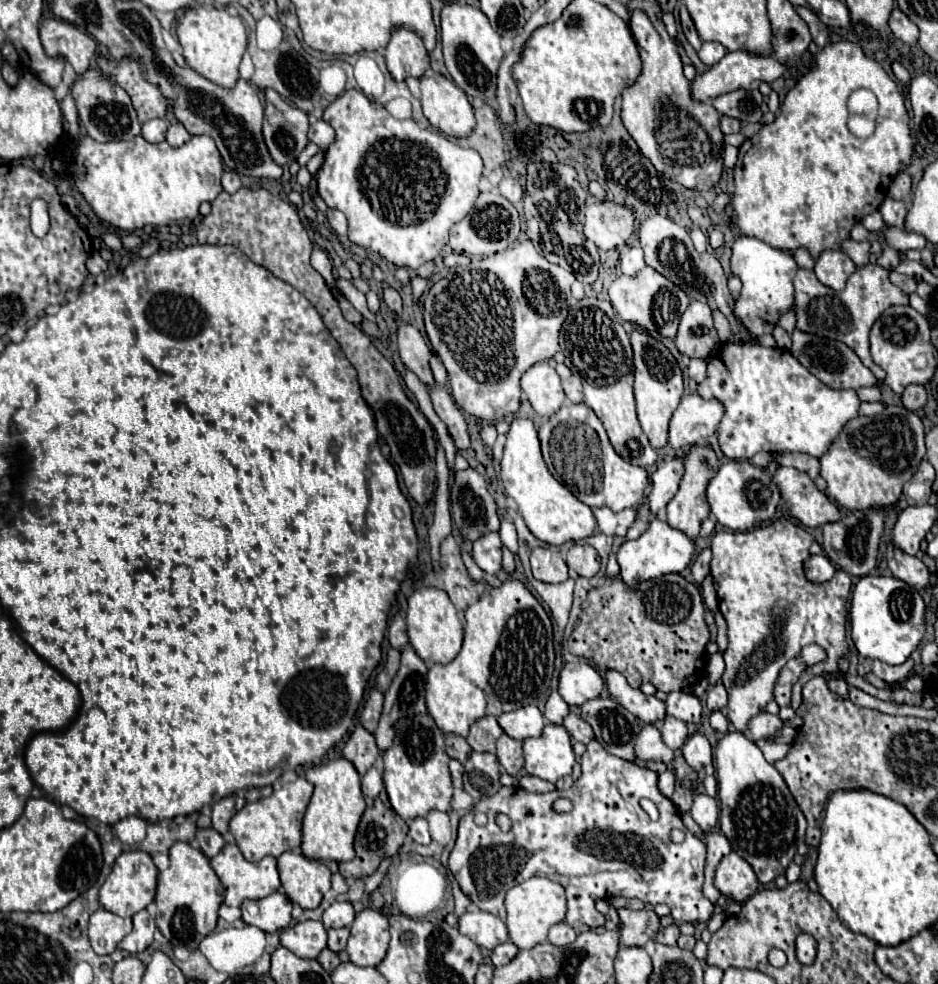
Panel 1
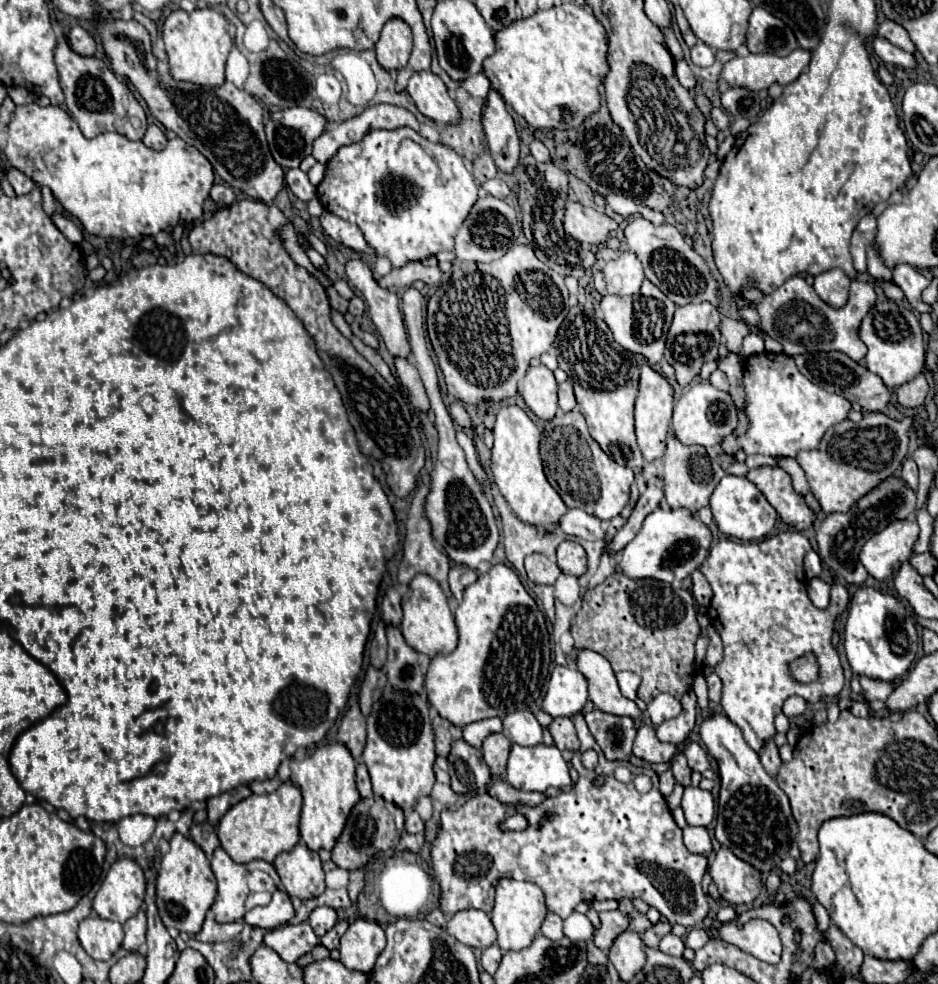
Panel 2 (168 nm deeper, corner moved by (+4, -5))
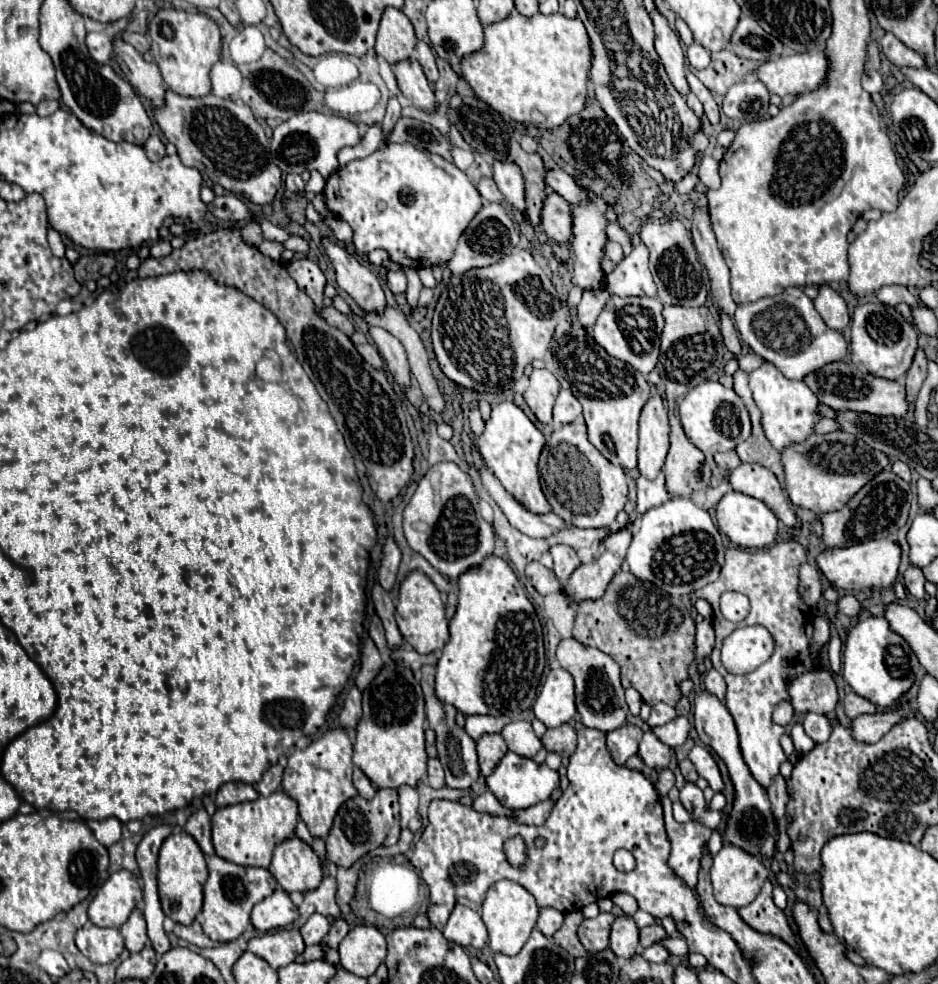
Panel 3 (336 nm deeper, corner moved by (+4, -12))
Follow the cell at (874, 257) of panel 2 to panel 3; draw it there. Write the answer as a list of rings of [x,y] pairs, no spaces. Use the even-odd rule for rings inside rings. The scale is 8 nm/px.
[[[884,285],[878,289],[876,297],[884,303],[884,305],[898,305],[898,303],[908,303],[910,307],[914,307],[918,301],[916,297],[904,287],[904,285]]]

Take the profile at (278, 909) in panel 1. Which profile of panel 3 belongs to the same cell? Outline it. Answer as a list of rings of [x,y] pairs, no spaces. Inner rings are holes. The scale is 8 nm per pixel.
[[[278,887],[268,899],[260,901],[252,909],[250,919],[258,931],[268,933],[272,929],[280,929],[294,923],[298,919],[298,909],[290,901],[290,895],[282,887]]]

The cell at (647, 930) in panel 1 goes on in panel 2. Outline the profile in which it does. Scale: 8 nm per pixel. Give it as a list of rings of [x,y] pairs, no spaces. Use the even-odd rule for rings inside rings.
[[[610,910],[610,912],[600,912],[600,928],[594,932],[594,944],[608,952],[612,942],[616,940],[618,934],[622,934],[628,928],[628,916],[622,914],[620,910]]]

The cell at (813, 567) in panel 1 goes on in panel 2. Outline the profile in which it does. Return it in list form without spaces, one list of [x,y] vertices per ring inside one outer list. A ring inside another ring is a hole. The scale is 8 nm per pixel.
[[[814,578],[808,582],[808,596],[816,608],[824,610],[830,604],[830,586],[820,578]]]

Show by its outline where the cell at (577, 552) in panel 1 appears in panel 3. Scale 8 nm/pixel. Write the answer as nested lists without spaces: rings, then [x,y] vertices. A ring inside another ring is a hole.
[[[554,545],[550,549],[552,557],[554,557],[554,573],[560,581],[568,581],[570,575],[580,567],[580,559],[576,555],[576,551],[568,545]]]

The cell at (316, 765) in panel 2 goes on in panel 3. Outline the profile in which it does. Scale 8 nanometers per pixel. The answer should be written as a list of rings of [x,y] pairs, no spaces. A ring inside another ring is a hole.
[[[334,729],[308,745],[306,751],[294,751],[284,769],[284,791],[298,801],[300,819],[308,825],[312,837],[326,839],[338,809],[358,795],[352,785],[352,741],[344,729]]]

